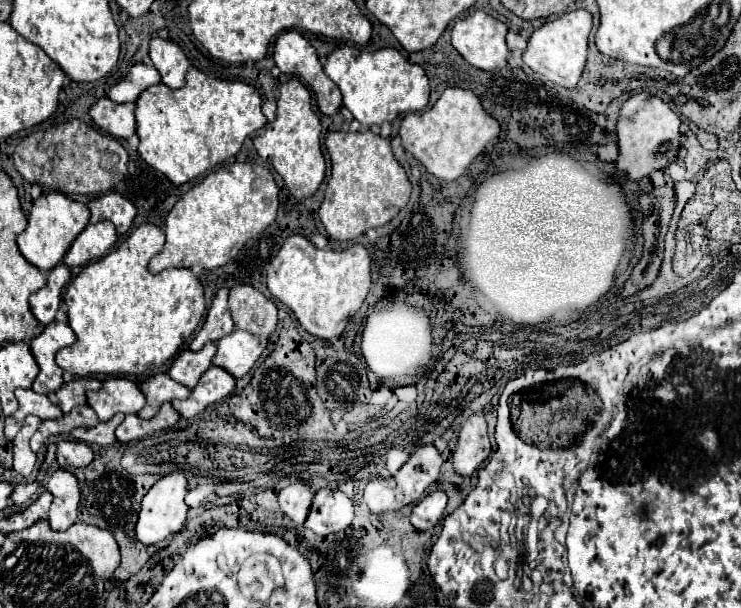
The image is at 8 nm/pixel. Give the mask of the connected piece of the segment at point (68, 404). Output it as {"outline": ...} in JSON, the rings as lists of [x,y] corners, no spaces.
{"outline":[[[79,377],[79,379],[73,379],[73,381],[65,383],[63,387],[59,387],[59,391],[53,391],[47,397],[63,413],[67,413],[75,405],[85,405],[85,391],[89,391],[89,389],[95,389],[95,391],[101,389],[101,381],[97,381],[93,377]]]}

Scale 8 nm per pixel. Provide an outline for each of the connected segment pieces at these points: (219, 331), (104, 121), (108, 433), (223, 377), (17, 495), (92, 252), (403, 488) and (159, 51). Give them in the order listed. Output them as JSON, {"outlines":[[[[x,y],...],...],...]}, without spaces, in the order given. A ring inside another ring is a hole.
{"outlines":[[[[219,289],[217,295],[213,297],[207,319],[205,319],[201,331],[189,343],[191,351],[199,351],[207,341],[219,341],[221,337],[229,335],[235,329],[231,315],[229,315],[229,309],[227,309],[227,293],[229,293],[227,289]]],[[[103,97],[89,109],[89,115],[99,129],[107,131],[117,139],[129,139],[131,135],[135,135],[135,127],[137,127],[133,111],[135,111],[135,103],[119,105]]],[[[113,415],[113,419],[109,419],[105,423],[99,423],[97,427],[91,427],[91,429],[75,429],[75,431],[71,431],[71,435],[75,439],[79,439],[79,441],[85,441],[85,443],[111,445],[111,443],[117,443],[115,429],[117,429],[117,425],[121,425],[123,419],[125,419],[125,415]]],[[[209,367],[203,373],[203,379],[191,389],[191,395],[183,401],[173,401],[171,405],[183,419],[191,419],[199,415],[207,405],[227,399],[235,391],[235,379],[221,367]]],[[[37,481],[15,485],[15,489],[13,489],[13,493],[11,493],[11,501],[13,501],[15,505],[25,505],[25,503],[29,503],[29,501],[31,501],[31,497],[35,495],[37,487],[39,487],[39,485],[37,485]]],[[[101,221],[95,225],[89,223],[81,231],[81,235],[77,235],[75,243],[69,247],[67,255],[63,257],[63,263],[67,263],[67,267],[87,265],[93,259],[107,255],[115,241],[117,241],[117,233],[113,223],[107,223],[107,221]]],[[[423,445],[421,449],[417,449],[409,461],[389,479],[373,479],[367,483],[365,487],[365,503],[369,505],[369,509],[373,513],[381,513],[381,511],[399,511],[401,507],[417,501],[425,489],[437,481],[439,475],[439,467],[441,467],[443,459],[437,451],[435,445]]],[[[155,37],[149,43],[149,57],[161,75],[161,83],[165,83],[169,89],[183,87],[185,73],[191,67],[191,61],[185,57],[177,43]]]]}

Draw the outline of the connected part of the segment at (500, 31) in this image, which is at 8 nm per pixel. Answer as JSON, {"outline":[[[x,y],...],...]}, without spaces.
{"outline":[[[485,11],[457,19],[451,29],[451,43],[461,57],[483,71],[497,71],[507,65],[507,25]]]}

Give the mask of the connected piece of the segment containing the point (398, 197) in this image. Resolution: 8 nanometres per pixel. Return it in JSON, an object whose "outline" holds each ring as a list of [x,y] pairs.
{"outline":[[[371,131],[329,133],[325,147],[331,157],[331,179],[325,187],[325,197],[319,207],[319,219],[331,239],[351,241],[371,227],[389,223],[409,201],[411,183],[393,157],[389,139]]]}

